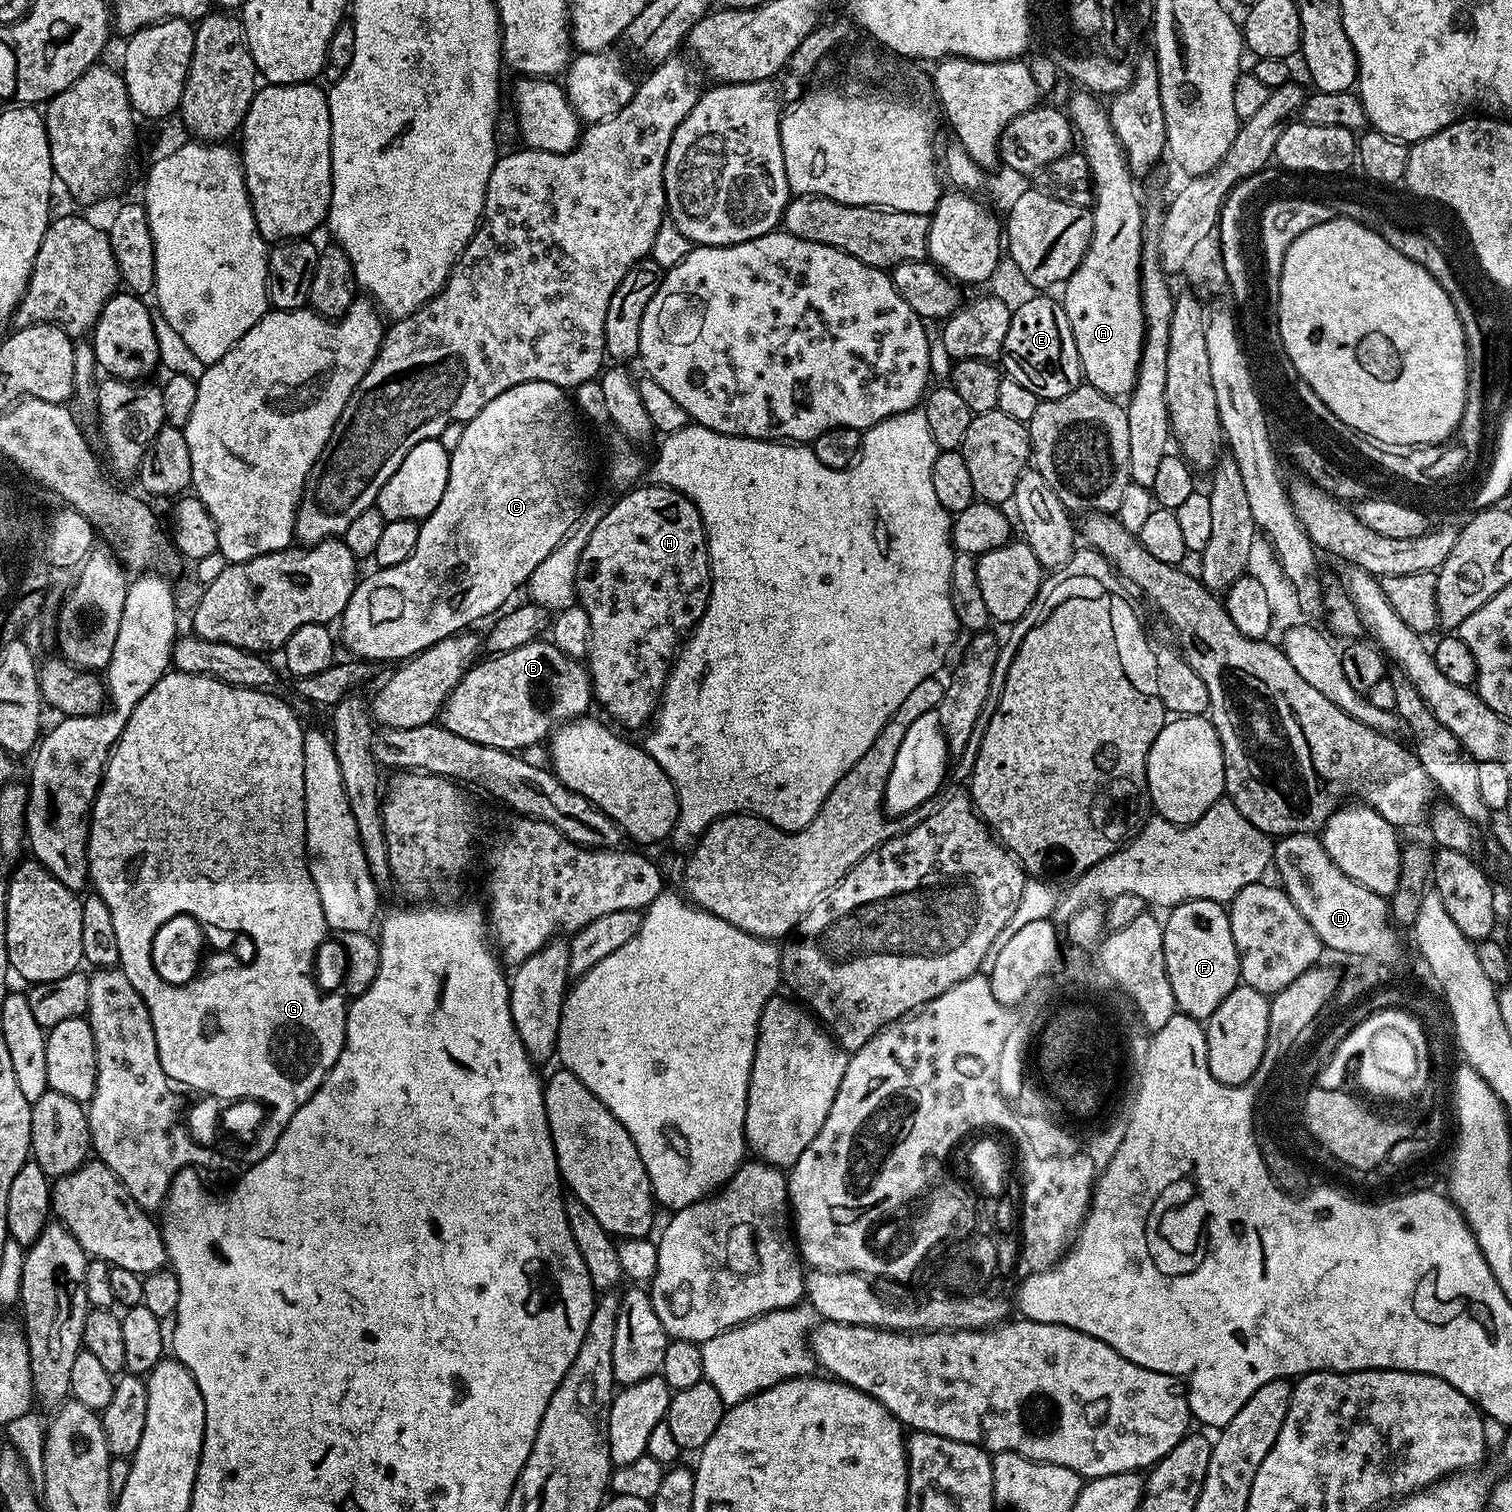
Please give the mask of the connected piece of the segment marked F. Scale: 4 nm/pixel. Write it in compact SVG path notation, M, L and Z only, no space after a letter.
M1192 900L1173 907L1167 915L1168 920L1163 921L1162 950L1177 1009L1195 1020L1207 1021L1222 1006L1222 998L1241 983L1228 908L1218 901Z

